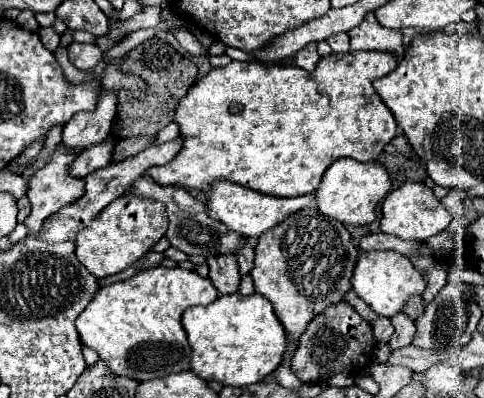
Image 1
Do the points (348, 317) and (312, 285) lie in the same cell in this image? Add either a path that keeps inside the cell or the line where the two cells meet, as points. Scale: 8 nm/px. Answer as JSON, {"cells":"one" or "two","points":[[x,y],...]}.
{"cells":"two","points":[[299,340],[302,334],[306,332],[308,324],[317,315],[321,315],[331,305],[339,304],[344,300]]}

